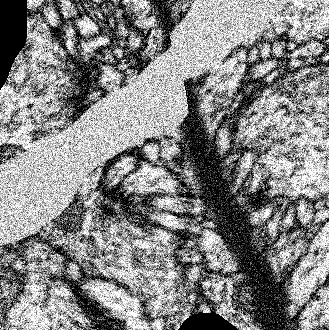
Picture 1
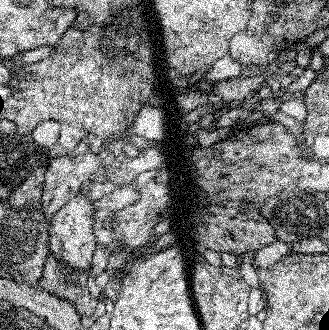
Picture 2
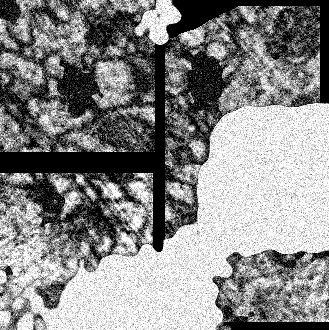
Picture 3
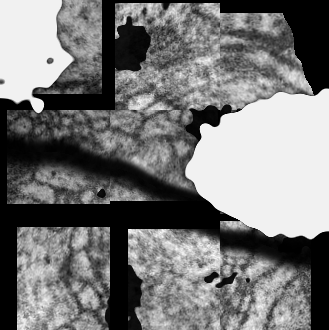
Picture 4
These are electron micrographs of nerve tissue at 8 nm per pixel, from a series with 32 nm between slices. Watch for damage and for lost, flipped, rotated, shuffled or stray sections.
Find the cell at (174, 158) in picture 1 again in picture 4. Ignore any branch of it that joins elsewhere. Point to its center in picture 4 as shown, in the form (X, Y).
(121, 119)

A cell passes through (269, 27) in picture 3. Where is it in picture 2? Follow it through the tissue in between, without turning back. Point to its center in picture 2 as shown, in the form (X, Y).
(300, 215)

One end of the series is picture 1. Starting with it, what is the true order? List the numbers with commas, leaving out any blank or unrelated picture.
1, 4, 2, 3

